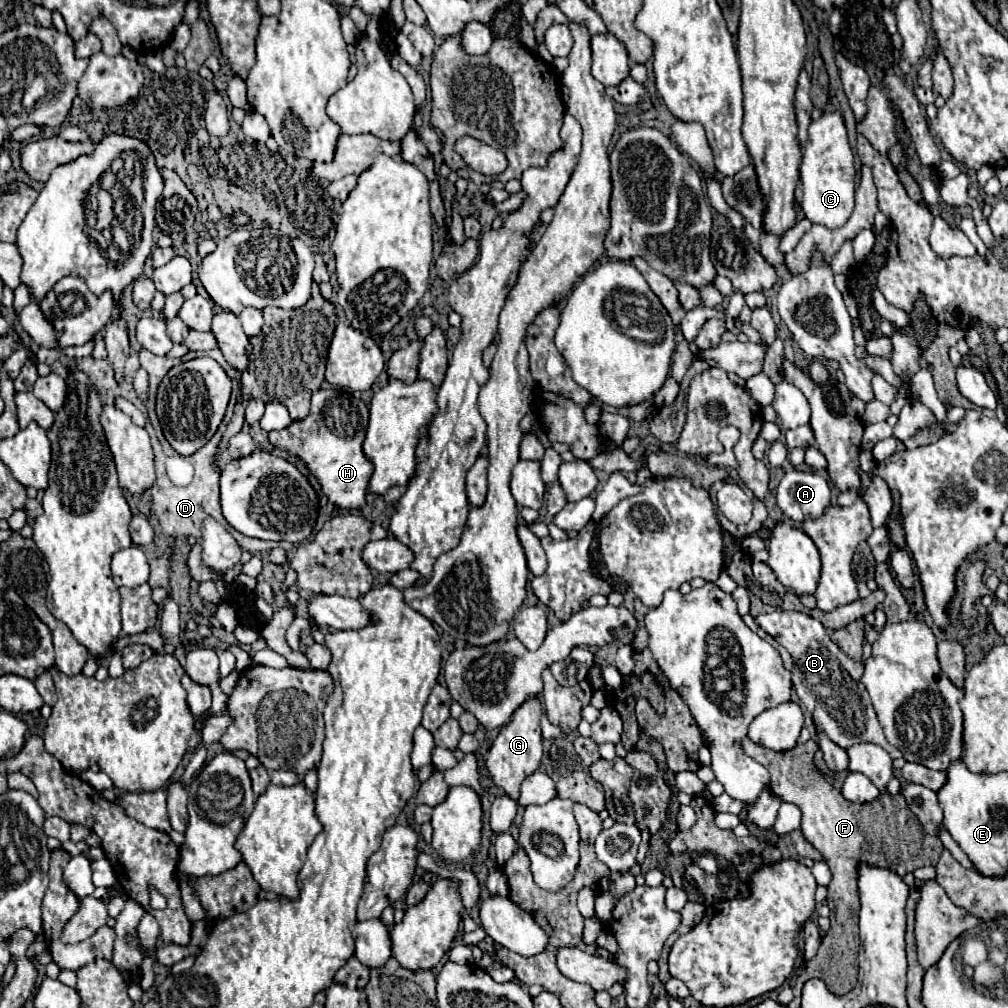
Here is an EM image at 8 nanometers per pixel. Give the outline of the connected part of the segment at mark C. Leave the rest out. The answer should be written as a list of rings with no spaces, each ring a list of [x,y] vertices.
[[[840,112],[822,114],[820,120],[810,124],[810,136],[808,142],[804,144],[804,160],[800,166],[800,180],[802,180],[800,206],[804,216],[810,218],[814,224],[822,224],[826,228],[844,226],[854,208],[854,188],[856,188],[854,176],[856,170],[842,114]]]

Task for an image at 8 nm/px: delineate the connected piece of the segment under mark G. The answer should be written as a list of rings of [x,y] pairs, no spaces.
[[[538,696],[528,698],[514,714],[512,720],[500,730],[496,740],[490,746],[486,768],[498,788],[502,788],[510,798],[518,800],[520,784],[526,776],[534,774],[540,766],[542,758],[542,734],[540,734],[540,716],[542,716],[542,702]]]

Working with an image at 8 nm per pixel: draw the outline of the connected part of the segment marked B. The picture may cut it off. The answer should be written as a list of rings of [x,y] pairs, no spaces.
[[[774,610],[770,614],[756,616],[756,622],[770,636],[780,636],[778,644],[782,644],[794,656],[792,684],[800,702],[812,714],[814,726],[820,732],[824,732],[834,744],[838,744],[844,750],[848,750],[852,744],[872,742],[882,746],[892,758],[902,758],[902,752],[886,742],[870,696],[864,684],[860,682],[864,664],[848,658],[830,638],[826,638],[828,630],[820,624],[820,620],[794,610]]]

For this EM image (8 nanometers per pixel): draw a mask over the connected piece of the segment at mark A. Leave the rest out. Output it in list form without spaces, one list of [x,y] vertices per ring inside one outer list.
[[[788,470],[778,484],[778,506],[794,522],[814,520],[830,506],[828,480],[818,472]]]

